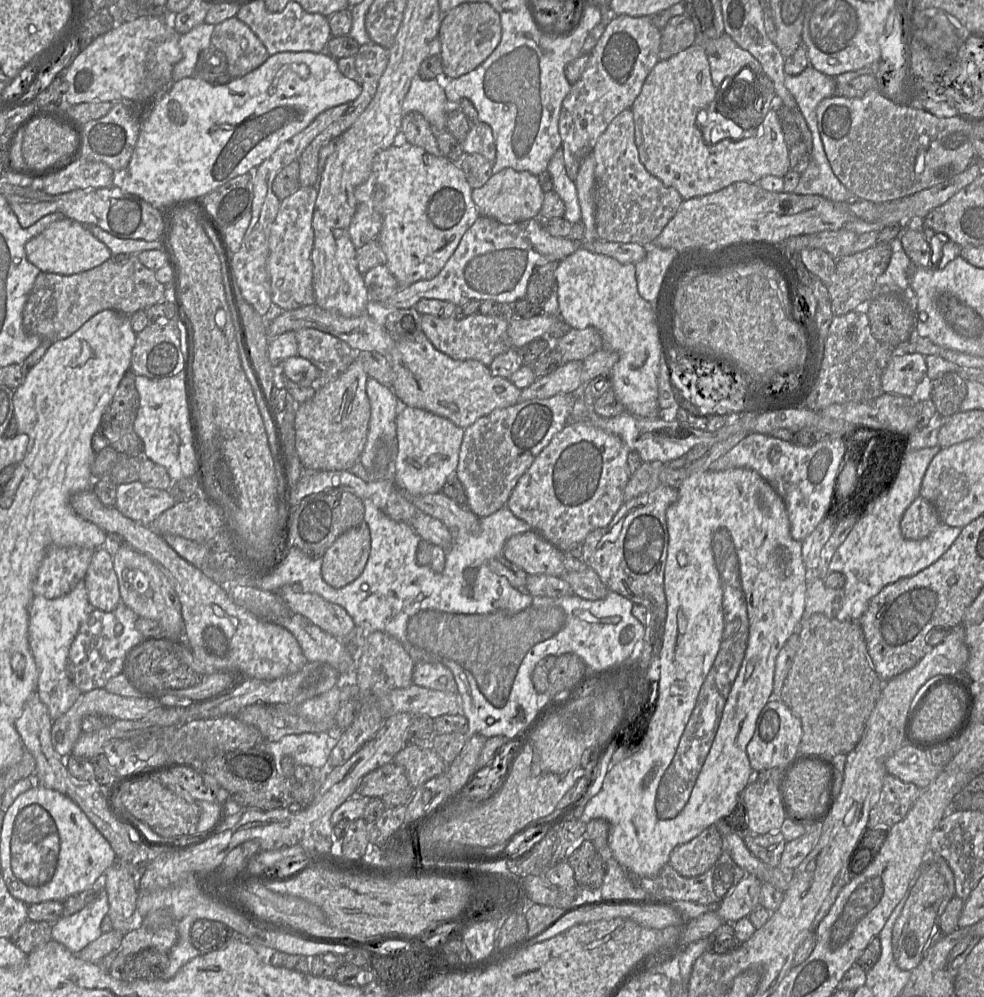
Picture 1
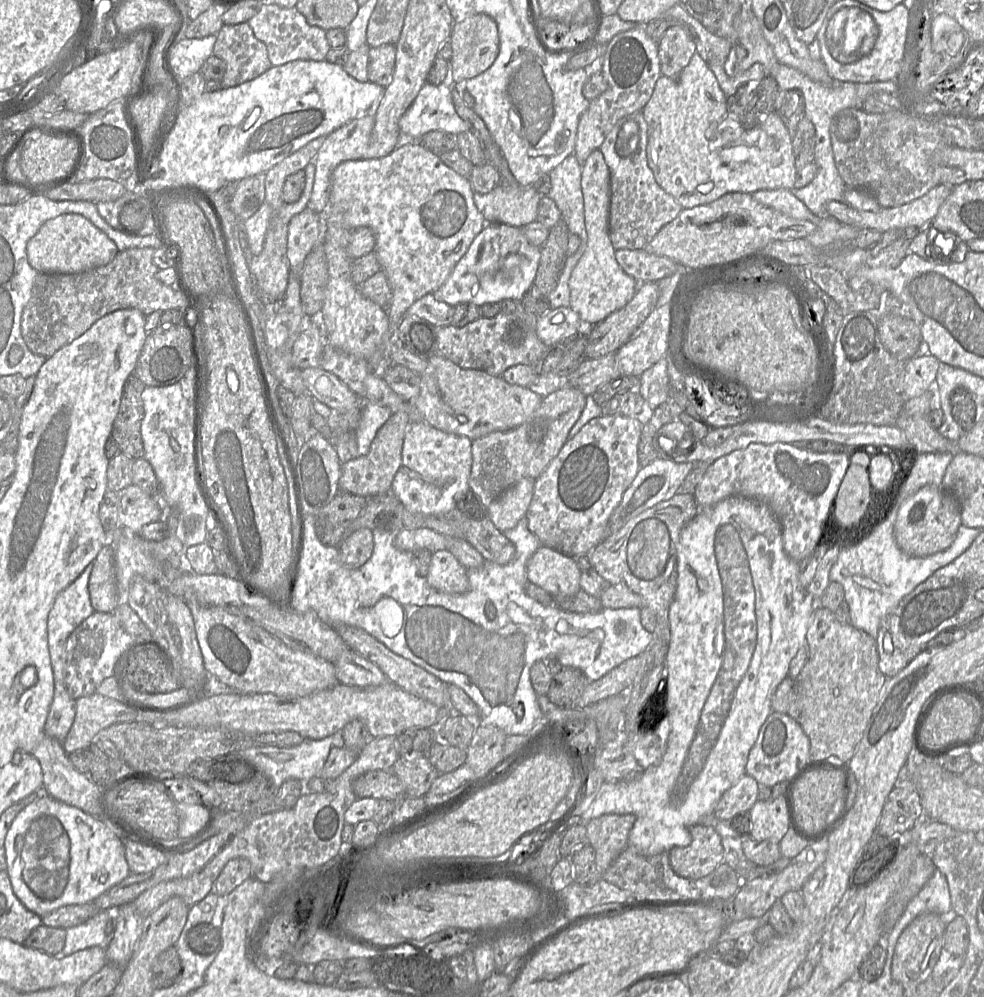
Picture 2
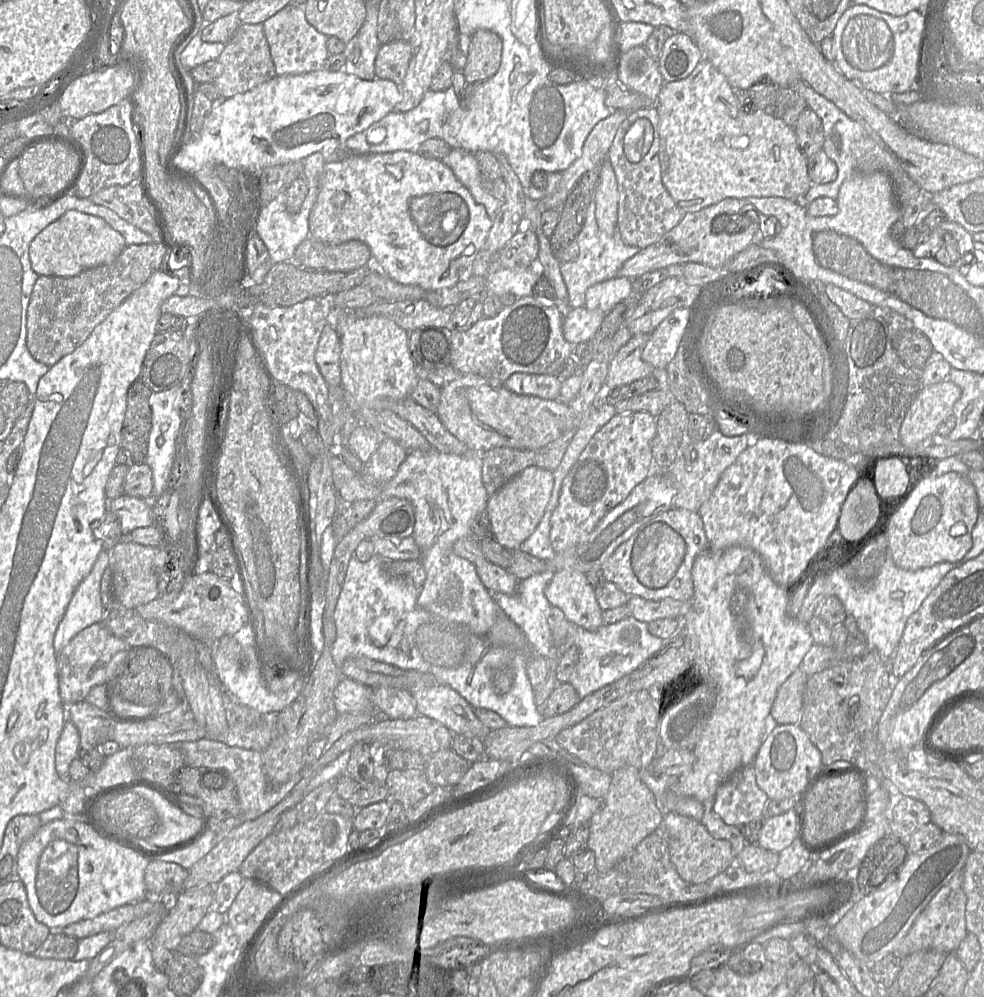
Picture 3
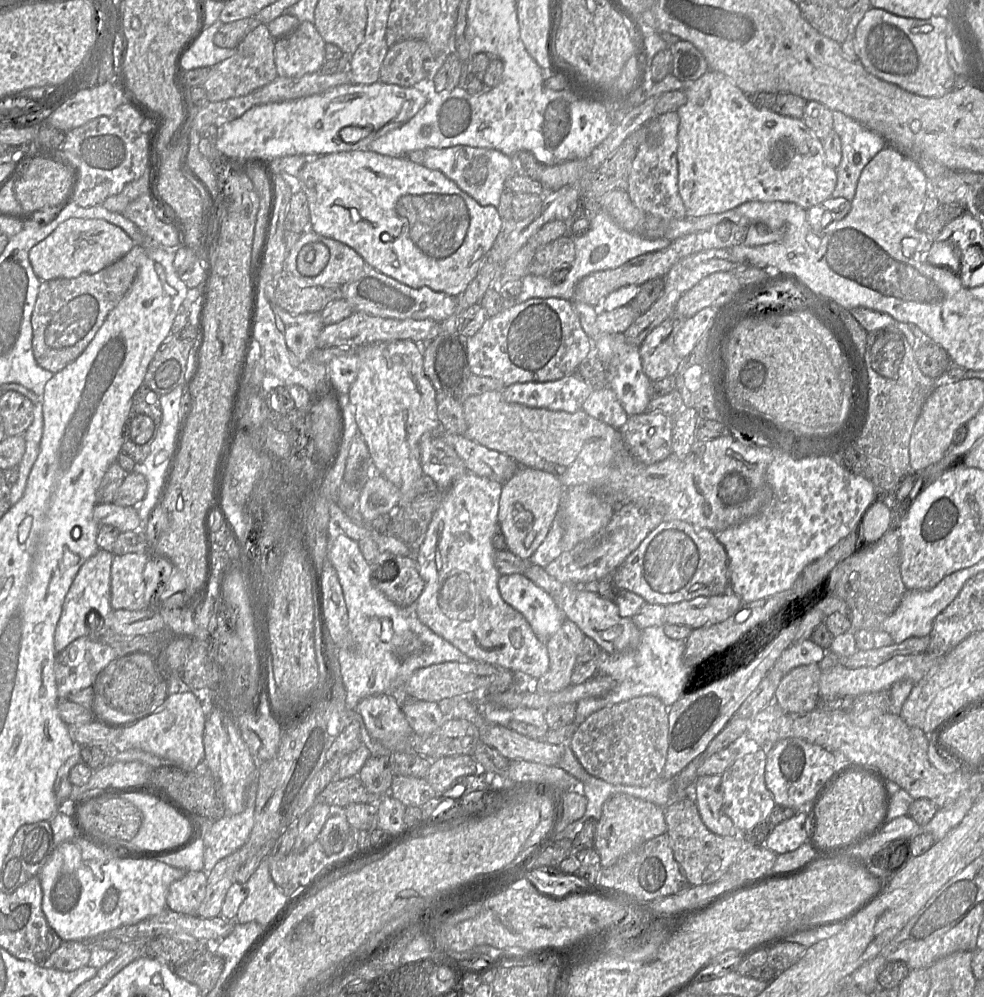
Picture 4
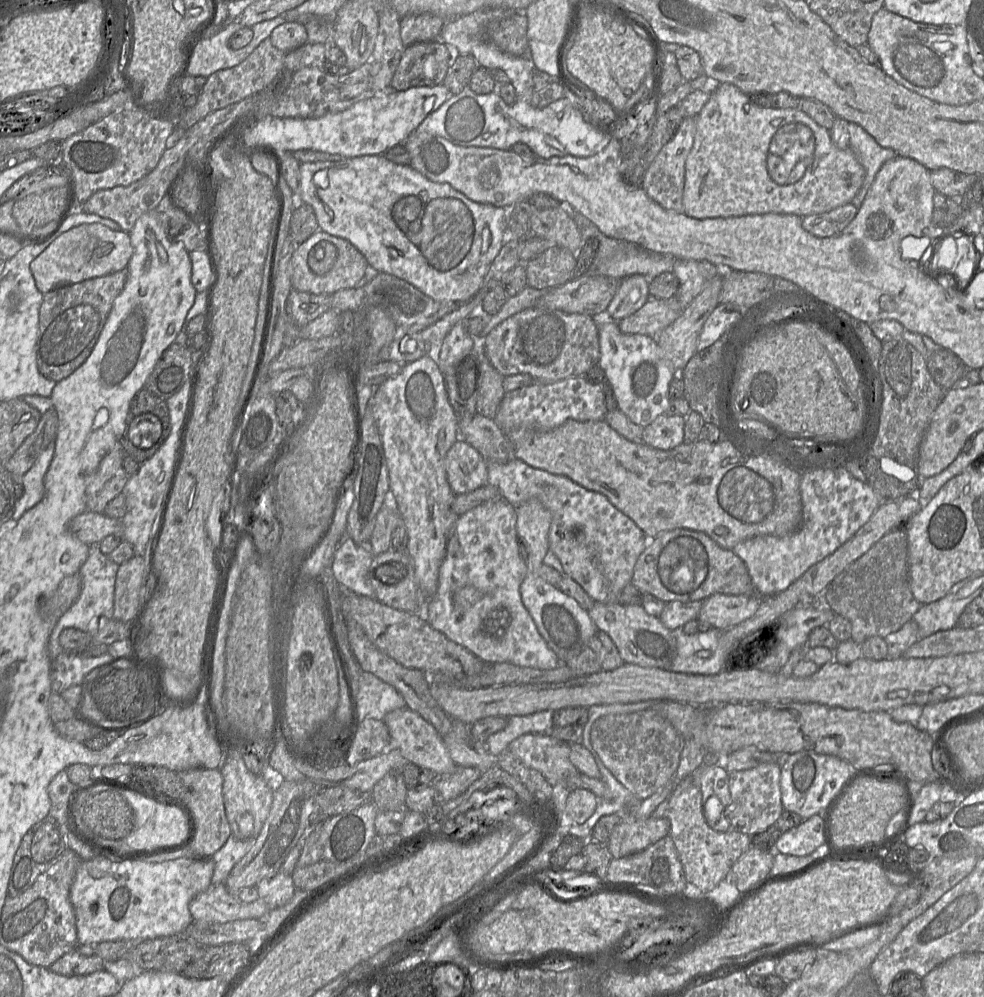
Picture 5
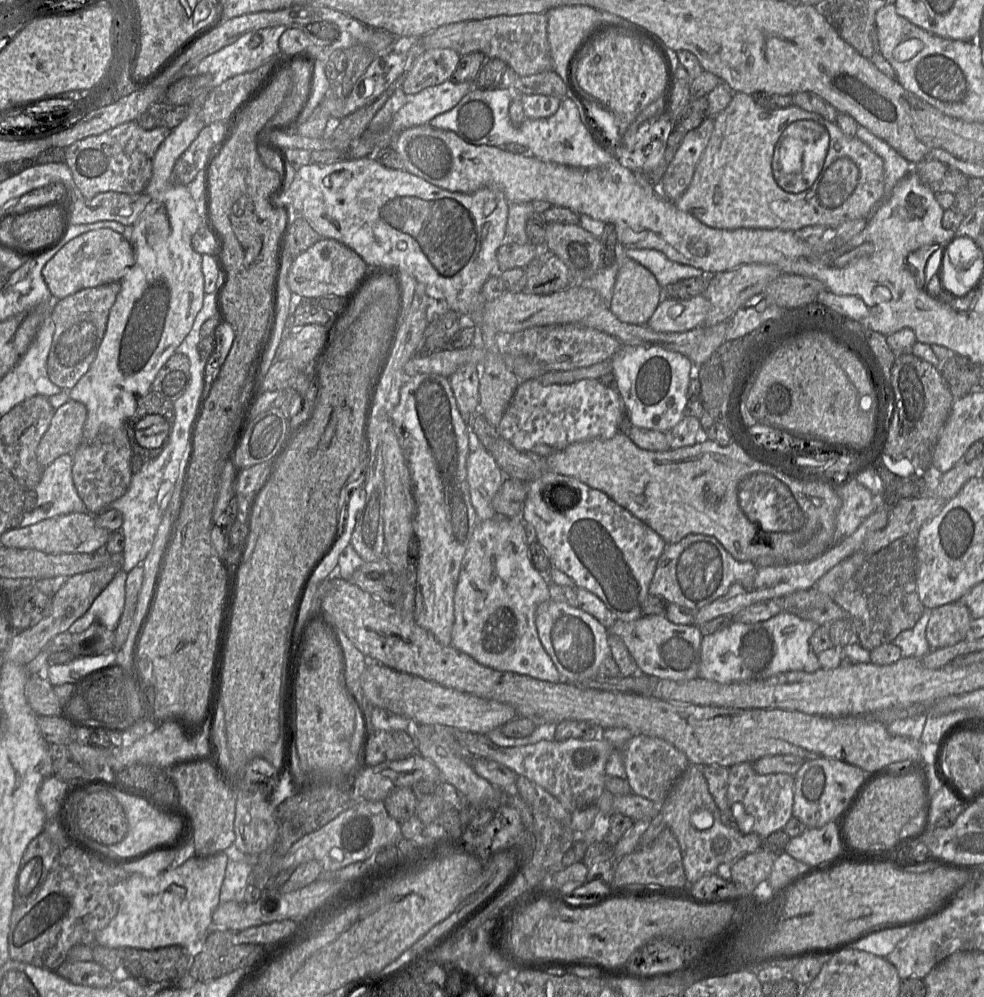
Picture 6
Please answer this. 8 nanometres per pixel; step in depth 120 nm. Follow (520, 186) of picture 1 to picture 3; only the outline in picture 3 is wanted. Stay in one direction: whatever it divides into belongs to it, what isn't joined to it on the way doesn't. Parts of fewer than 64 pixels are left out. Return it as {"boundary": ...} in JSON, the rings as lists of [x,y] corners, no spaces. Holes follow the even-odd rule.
{"boundary":[[[454,148],[441,161],[452,170],[457,179],[469,190],[475,202],[482,204],[488,216],[494,219],[502,203],[483,187],[482,174],[474,154]]]}

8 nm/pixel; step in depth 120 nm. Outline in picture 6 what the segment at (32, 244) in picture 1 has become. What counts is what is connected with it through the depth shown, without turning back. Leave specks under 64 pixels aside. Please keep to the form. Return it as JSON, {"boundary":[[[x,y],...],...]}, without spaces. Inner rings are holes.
{"boundary":[[[101,228],[83,233],[63,245],[45,264],[42,276],[52,297],[60,300],[85,288],[120,282],[134,263],[131,242],[112,229]]]}

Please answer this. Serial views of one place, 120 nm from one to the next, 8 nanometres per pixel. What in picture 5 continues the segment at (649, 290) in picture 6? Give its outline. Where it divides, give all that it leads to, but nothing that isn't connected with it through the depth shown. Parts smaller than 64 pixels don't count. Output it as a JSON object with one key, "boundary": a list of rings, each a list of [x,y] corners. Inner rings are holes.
{"boundary":[[[640,274],[627,276],[621,280],[605,314],[619,321],[639,310],[649,298],[649,279]]]}

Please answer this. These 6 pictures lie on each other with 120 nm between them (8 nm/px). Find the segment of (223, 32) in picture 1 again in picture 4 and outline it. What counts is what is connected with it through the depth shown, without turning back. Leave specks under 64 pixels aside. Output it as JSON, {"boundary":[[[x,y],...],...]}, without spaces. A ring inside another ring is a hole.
{"boundary":[[[261,23],[249,31],[237,45],[233,56],[210,67],[209,77],[203,85],[208,102],[247,95],[278,77],[274,62],[275,39],[271,36],[267,25]]]}

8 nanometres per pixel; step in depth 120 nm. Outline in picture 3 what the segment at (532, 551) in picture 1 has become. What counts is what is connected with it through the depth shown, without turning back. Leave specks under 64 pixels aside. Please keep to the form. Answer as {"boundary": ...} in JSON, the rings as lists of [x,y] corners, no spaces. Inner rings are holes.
{"boundary":[[[574,570],[555,572],[545,595],[552,606],[560,608],[567,619],[577,626],[594,631],[605,624],[595,589],[585,573]]]}

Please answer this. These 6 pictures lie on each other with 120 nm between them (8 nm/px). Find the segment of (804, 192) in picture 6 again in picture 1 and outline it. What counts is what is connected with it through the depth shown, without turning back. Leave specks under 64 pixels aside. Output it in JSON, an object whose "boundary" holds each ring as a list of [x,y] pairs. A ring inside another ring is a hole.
{"boundary":[[[697,44],[667,60],[660,60],[646,78],[631,107],[635,123],[635,144],[641,163],[664,185],[677,190],[683,200],[719,191],[736,182],[758,183],[767,175],[783,178],[790,170],[789,146],[776,108],[771,108],[762,124],[746,133],[728,118],[728,97],[720,95],[711,77],[705,50]]]}

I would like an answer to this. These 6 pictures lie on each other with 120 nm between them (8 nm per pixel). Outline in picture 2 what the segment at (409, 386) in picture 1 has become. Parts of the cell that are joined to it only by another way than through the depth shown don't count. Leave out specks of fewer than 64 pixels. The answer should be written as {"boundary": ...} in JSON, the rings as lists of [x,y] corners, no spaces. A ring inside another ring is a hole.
{"boundary":[[[440,353],[428,358],[427,363],[427,368],[420,375],[420,393],[413,404],[429,425],[441,431],[475,440],[495,431],[518,427],[529,419],[541,404],[542,397],[528,387],[509,384],[500,376],[482,370],[461,368]]]}

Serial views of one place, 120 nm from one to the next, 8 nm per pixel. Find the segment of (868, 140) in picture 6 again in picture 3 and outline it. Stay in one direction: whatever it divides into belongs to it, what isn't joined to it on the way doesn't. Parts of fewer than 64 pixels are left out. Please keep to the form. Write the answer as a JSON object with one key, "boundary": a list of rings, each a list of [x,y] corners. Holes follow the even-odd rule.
{"boundary":[[[803,80],[792,83],[790,88],[799,92],[799,94],[806,101],[806,107],[812,109],[822,120],[824,131],[824,143],[822,150],[831,160],[836,163],[837,166],[837,175],[832,181],[826,183],[814,183],[808,192],[801,198],[801,200],[796,201],[802,202],[807,207],[809,203],[819,197],[830,197],[833,199],[837,198],[841,185],[845,179],[855,170],[855,160],[852,152],[852,144],[867,135],[867,129],[862,123],[850,118],[831,100],[817,93]]]}

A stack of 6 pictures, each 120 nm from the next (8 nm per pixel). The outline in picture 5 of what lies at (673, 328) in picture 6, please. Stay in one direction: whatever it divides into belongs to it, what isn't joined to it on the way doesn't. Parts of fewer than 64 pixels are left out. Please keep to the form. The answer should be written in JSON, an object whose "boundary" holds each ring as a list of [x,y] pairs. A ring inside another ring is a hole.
{"boundary":[[[675,298],[651,299],[635,313],[617,322],[620,330],[627,334],[642,334],[657,337],[672,324],[685,308]]]}

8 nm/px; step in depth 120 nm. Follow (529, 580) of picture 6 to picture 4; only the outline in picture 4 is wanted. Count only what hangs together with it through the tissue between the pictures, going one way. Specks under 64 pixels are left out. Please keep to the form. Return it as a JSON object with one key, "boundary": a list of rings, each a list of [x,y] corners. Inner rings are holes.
{"boundary":[[[468,471],[451,483],[449,487],[440,489],[442,492],[442,499],[432,516],[422,541],[413,553],[414,559],[419,567],[421,577],[424,581],[424,589],[415,604],[415,611],[418,619],[425,626],[459,648],[471,660],[499,666],[522,677],[537,679],[545,674],[549,669],[549,655],[546,644],[538,638],[527,619],[519,611],[503,600],[498,588],[498,580],[501,574],[496,569],[494,564],[496,549],[493,546],[492,538],[496,532],[499,531],[498,512],[501,488],[502,484]]]}

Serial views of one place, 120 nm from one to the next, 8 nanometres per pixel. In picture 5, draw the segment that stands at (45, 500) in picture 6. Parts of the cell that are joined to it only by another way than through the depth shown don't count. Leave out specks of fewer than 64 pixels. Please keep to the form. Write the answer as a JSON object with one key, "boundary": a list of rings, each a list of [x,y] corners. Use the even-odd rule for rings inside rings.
{"boundary":[[[52,443],[40,453],[32,467],[22,476],[23,494],[16,500],[13,520],[17,521],[42,500],[45,492],[44,479],[53,456]]]}

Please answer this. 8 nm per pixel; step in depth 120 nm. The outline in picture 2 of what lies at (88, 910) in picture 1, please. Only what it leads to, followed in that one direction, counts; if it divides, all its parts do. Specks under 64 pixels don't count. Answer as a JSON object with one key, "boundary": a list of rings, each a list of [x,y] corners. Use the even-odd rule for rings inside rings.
{"boundary":[[[114,909],[100,910],[84,923],[66,929],[66,939],[60,956],[70,956],[80,950],[100,946],[107,948],[113,935],[106,935],[105,928],[114,916]]]}

